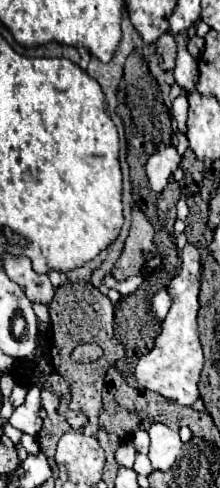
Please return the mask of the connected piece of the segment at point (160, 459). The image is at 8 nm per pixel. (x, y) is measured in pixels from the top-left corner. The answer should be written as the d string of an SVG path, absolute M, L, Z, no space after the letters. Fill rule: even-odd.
M158 422L150 426L148 434L150 434L150 454L148 456L150 456L154 470L162 470L162 472L170 470L182 448L182 440L178 432Z

